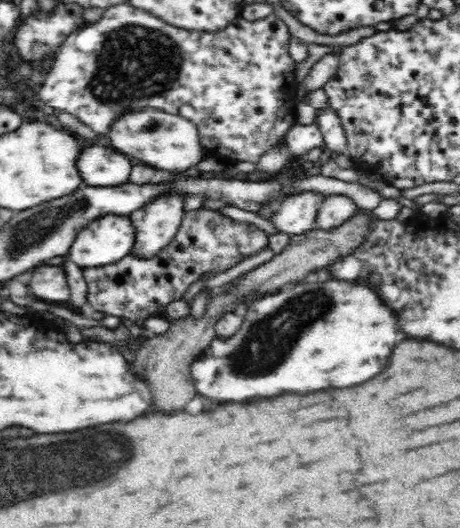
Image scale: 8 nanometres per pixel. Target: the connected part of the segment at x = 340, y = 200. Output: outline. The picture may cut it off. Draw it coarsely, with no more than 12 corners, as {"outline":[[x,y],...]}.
{"outline":[[328,195],[315,220],[319,229],[339,227],[359,210],[346,195]]}

